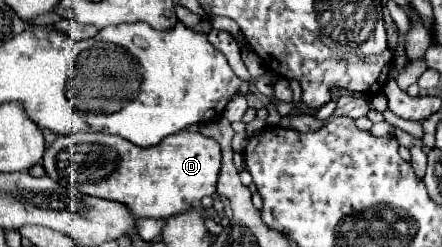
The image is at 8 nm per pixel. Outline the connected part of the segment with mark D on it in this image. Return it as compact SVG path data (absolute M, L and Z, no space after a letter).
M182 130L178 134L166 136L154 148L138 148L120 136L108 134L66 134L58 136L50 148L44 152L44 168L54 182L66 188L78 188L78 192L88 196L98 196L104 200L122 202L134 216L142 218L170 218L172 214L184 212L198 200L216 194L216 182L220 172L220 146L218 142L202 136L200 132Z

